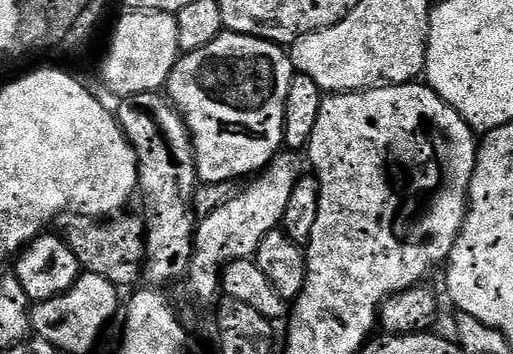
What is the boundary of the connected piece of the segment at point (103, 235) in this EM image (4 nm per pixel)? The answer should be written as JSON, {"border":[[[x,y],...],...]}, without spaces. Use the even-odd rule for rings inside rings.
{"border":[[[128,214],[114,218],[75,218],[65,231],[65,239],[73,254],[79,259],[80,269],[101,274],[120,290],[130,289],[140,283],[147,259],[147,226],[142,219]],[[130,284],[135,284],[131,285]],[[127,288],[127,289],[126,289]]]}

